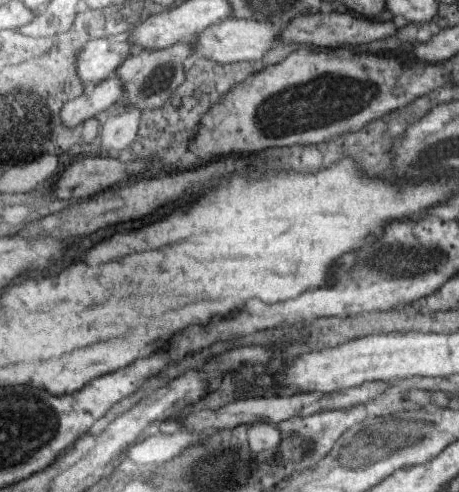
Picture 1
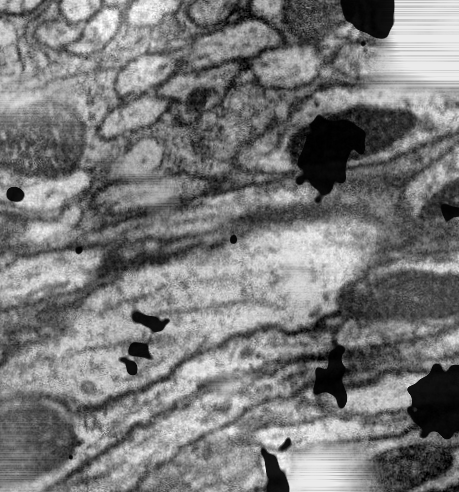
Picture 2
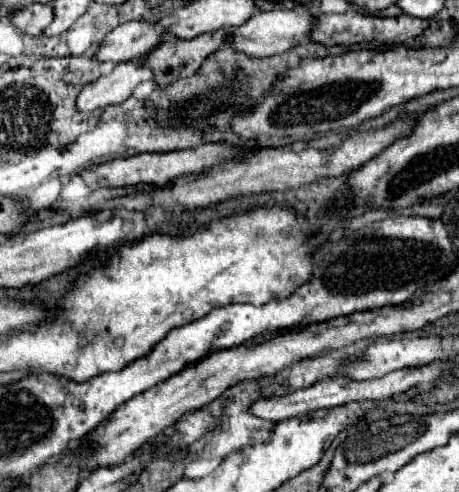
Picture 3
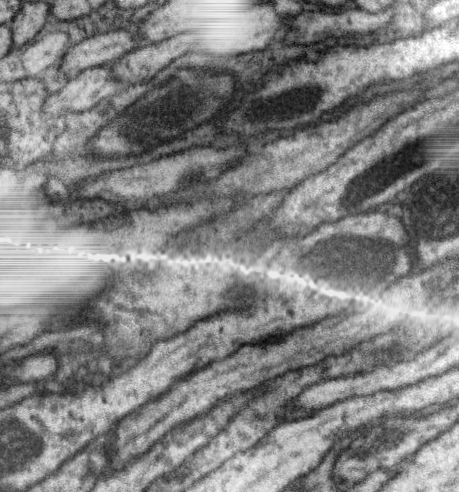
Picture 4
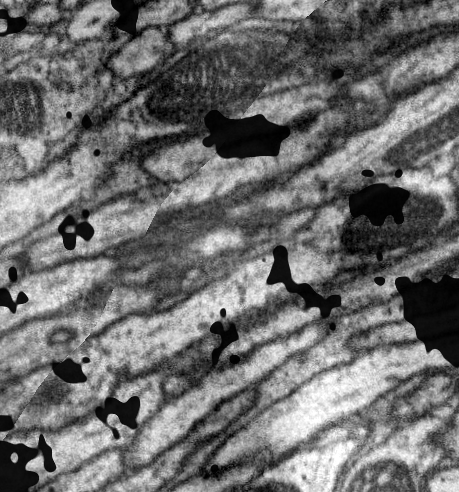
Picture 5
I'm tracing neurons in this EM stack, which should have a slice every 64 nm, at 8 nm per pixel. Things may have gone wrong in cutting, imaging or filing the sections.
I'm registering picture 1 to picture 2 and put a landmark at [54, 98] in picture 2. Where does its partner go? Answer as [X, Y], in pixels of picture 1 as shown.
[22, 81]

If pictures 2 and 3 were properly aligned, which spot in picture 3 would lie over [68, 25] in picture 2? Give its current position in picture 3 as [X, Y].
[33, 7]

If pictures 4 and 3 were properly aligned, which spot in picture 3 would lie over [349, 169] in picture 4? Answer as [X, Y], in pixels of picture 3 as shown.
[387, 171]

